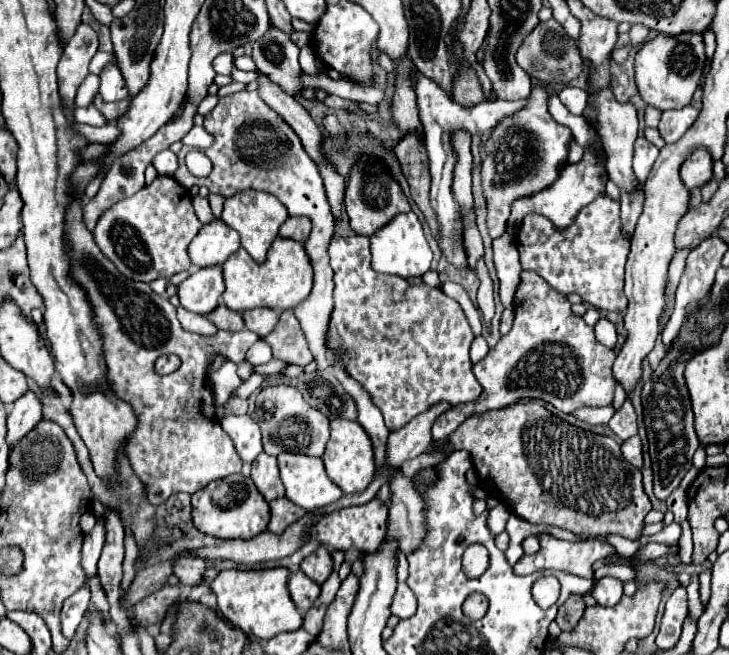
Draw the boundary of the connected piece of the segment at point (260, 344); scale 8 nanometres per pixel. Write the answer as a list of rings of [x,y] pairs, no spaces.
[[[259,339],[249,351],[247,351],[247,361],[251,361],[253,365],[261,365],[261,363],[269,363],[271,361],[271,347]]]

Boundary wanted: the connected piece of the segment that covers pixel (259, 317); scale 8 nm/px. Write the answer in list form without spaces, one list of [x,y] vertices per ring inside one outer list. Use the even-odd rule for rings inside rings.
[[[249,309],[241,313],[245,327],[255,331],[259,337],[265,337],[267,333],[271,333],[271,329],[277,325],[279,315],[273,309]]]

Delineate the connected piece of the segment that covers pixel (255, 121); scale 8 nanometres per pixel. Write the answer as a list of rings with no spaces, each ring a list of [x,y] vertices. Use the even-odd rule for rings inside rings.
[[[243,91],[221,97],[217,107],[209,115],[205,115],[205,129],[215,137],[215,145],[211,149],[205,149],[205,155],[213,163],[213,171],[207,177],[191,175],[185,167],[185,155],[191,149],[183,147],[181,153],[177,153],[179,167],[173,175],[177,183],[181,183],[185,189],[193,187],[195,183],[205,185],[211,193],[223,197],[231,197],[233,193],[245,189],[265,191],[275,195],[287,207],[289,215],[305,215],[313,221],[313,229],[303,243],[313,267],[313,291],[303,303],[293,307],[293,313],[299,319],[299,325],[307,337],[317,369],[323,371],[331,367],[327,333],[333,311],[333,271],[329,267],[327,247],[335,235],[335,227],[317,165],[303,151],[301,139],[295,135],[295,131],[287,127],[287,123],[259,97],[257,91]]]

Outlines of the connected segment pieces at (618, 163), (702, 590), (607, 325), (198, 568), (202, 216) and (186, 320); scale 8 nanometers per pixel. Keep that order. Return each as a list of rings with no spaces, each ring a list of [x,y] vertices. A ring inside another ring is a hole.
[[[599,89],[597,93],[589,95],[587,107],[583,111],[583,117],[589,119],[595,127],[595,131],[601,137],[603,149],[607,153],[607,173],[609,179],[627,193],[633,193],[639,187],[639,181],[635,179],[635,173],[631,169],[631,159],[633,159],[633,143],[637,139],[637,129],[639,129],[639,121],[637,121],[637,111],[633,105],[625,105],[619,103],[609,89]]]
[[[707,570],[699,575],[699,594],[703,605],[707,605],[711,596],[711,571]]]
[[[599,319],[595,323],[595,337],[601,345],[607,345],[607,347],[615,347],[617,343],[617,333],[615,333],[615,325],[609,321],[609,319]]]
[[[181,551],[181,553],[177,553],[177,557],[173,561],[173,573],[179,577],[179,581],[183,585],[195,587],[201,583],[203,575],[205,575],[205,563],[203,563],[203,559],[191,555],[189,551]]]
[[[193,197],[193,207],[195,207],[195,213],[199,217],[201,223],[211,223],[215,217],[211,213],[211,207],[209,207],[209,201],[205,197]]]
[[[183,307],[177,309],[177,319],[179,319],[179,323],[181,323],[181,327],[183,327],[185,331],[191,331],[191,333],[197,333],[197,335],[211,337],[211,335],[215,335],[215,333],[219,331],[219,329],[217,329],[211,321],[207,321],[203,315],[195,315],[195,313],[191,313],[191,311],[183,311]]]

